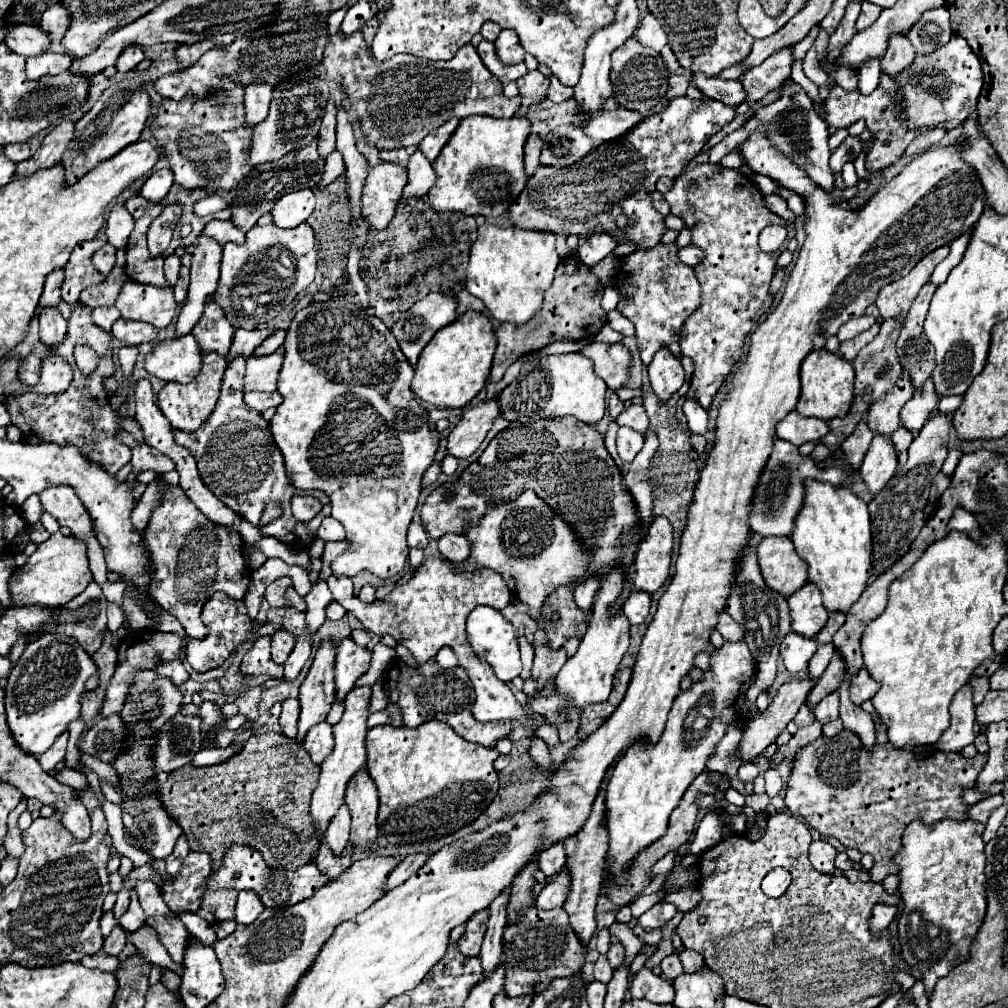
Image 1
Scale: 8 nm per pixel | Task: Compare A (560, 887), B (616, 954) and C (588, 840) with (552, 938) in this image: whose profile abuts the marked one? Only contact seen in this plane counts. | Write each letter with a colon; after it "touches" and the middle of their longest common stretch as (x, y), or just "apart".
A: touches (546, 909)
B: apart
C: touches (572, 927)

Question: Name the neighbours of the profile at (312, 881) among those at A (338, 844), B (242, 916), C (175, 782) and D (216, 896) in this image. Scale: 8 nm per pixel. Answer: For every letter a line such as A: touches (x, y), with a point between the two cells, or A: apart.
A: apart
B: touches (256, 895)
C: touches (262, 859)
D: touches (223, 887)

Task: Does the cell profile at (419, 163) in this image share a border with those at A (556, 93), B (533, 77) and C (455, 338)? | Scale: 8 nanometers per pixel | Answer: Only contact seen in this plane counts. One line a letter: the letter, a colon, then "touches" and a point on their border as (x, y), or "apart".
A: apart
B: apart
C: apart

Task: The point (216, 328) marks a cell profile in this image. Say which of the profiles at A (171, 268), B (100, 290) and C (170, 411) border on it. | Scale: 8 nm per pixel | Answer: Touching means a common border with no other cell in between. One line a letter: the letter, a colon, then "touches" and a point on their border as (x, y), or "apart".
A: apart
B: apart
C: touches (216, 353)

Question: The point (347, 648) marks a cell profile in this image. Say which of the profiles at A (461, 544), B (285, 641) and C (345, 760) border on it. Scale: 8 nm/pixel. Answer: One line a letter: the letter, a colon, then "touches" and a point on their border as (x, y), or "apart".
A: apart
B: apart
C: touches (348, 693)

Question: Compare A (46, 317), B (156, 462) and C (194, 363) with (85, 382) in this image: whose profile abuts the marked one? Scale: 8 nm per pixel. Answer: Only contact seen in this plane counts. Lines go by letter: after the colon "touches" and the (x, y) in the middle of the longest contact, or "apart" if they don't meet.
A: touches (62, 340)
B: touches (125, 444)
C: apart

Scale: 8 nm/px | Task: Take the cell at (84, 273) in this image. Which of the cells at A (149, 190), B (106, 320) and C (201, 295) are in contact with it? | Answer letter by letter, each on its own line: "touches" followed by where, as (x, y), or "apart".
A: apart
B: apart
C: apart

